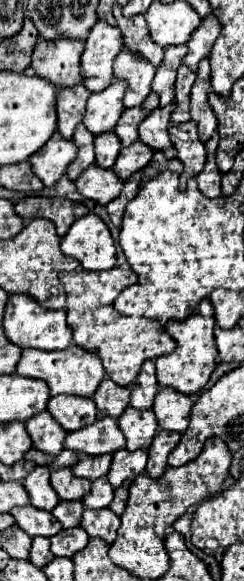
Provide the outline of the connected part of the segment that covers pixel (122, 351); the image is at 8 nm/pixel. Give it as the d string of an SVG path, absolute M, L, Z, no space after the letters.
M115 266L103 272L87 272L83 268L77 268L75 272L65 272L61 280L67 294L67 322L71 324L75 344L97 354L107 376L115 384L129 386L139 374L139 368L145 360L159 358L175 350L175 340L171 340L161 322L143 320L137 316L121 316L113 310L113 300L119 296L119 292L137 282L137 274L131 268Z

